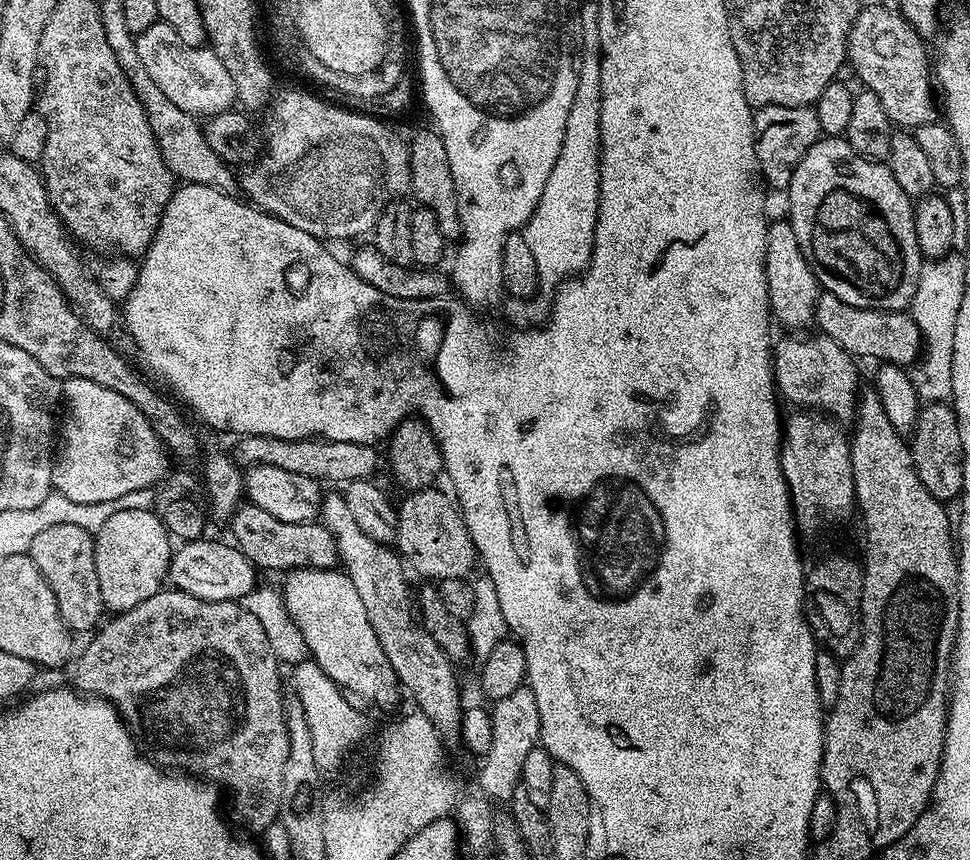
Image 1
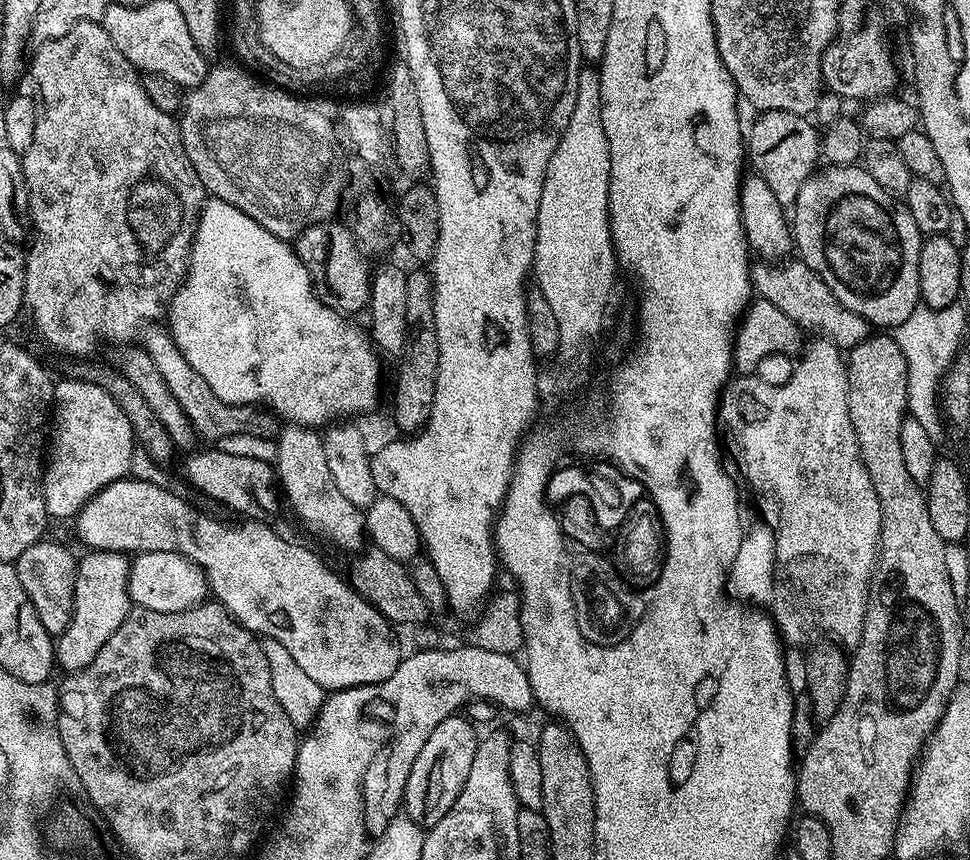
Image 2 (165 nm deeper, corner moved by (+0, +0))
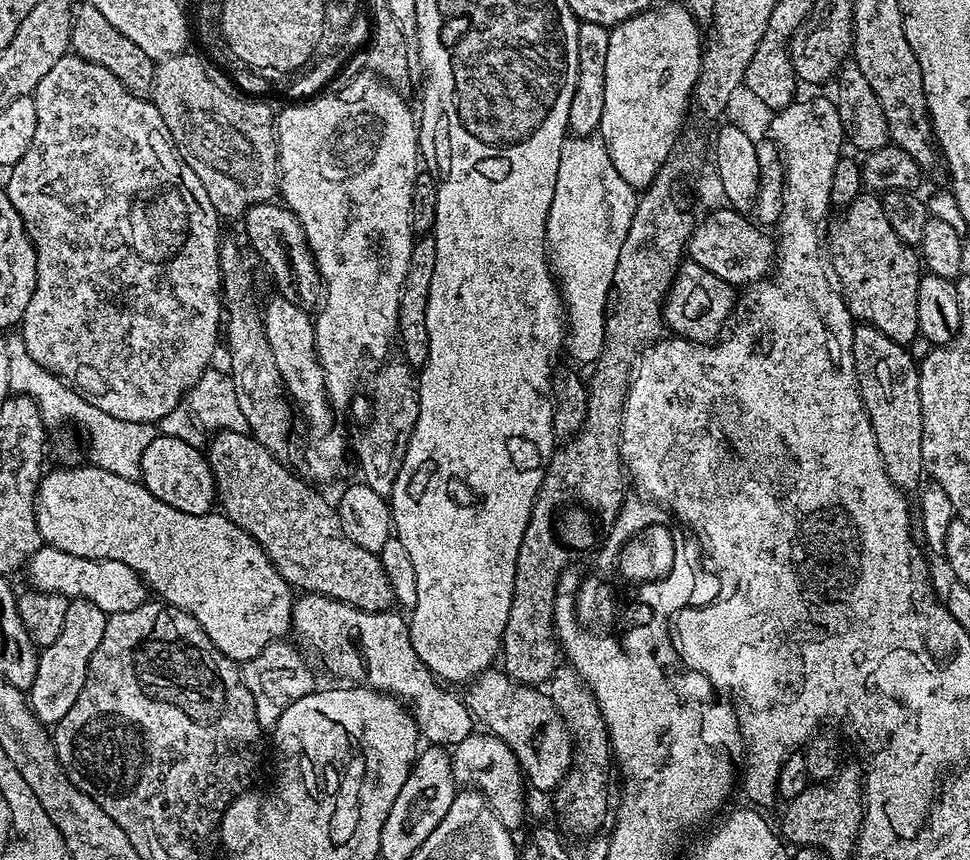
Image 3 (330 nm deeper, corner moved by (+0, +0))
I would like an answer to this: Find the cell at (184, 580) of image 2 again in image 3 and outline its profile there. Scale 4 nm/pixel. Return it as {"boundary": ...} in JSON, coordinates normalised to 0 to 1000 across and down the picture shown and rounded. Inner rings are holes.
{"boundary":[[[42,635],[30,649],[27,657],[29,674],[38,688],[59,688],[69,693],[71,698],[92,698],[101,705],[101,709],[110,712],[129,712],[142,709],[154,697],[155,685],[148,673],[128,653],[116,651],[98,651],[97,649],[80,649],[80,644],[68,644],[68,640],[60,640],[53,635]]]}

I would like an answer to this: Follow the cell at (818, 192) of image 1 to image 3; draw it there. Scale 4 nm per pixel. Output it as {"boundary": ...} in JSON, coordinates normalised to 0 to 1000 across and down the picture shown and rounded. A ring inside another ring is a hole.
{"boundary":[[[889,226],[869,247],[870,251],[853,262],[854,270],[852,265],[852,293],[864,338],[879,370],[909,384],[913,393],[936,402],[948,385],[946,333],[951,307],[945,290],[932,284],[922,272],[906,227]]]}

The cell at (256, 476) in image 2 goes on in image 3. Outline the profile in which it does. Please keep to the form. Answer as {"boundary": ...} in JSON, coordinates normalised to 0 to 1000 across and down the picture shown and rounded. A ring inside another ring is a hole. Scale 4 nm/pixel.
{"boundary":[[[166,505],[158,509],[146,528],[143,559],[155,574],[159,574],[159,579],[163,579],[163,584],[171,584],[171,588],[179,588],[179,593],[188,593],[188,598],[207,600],[220,594],[225,581],[213,529],[205,520],[185,509]]]}

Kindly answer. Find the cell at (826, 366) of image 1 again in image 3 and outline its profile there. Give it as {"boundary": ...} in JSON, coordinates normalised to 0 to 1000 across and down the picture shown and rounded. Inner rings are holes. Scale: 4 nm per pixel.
{"boundary":[[[705,305],[697,315],[689,345],[685,348],[682,355],[685,374],[690,383],[694,381],[697,385],[694,387],[698,392],[714,395],[718,400],[728,400],[737,397],[743,390],[742,376],[745,374],[746,366],[751,362],[751,366],[756,362],[760,349],[760,336],[744,323],[740,323],[740,319],[732,319],[732,314],[728,314],[724,309]]]}

